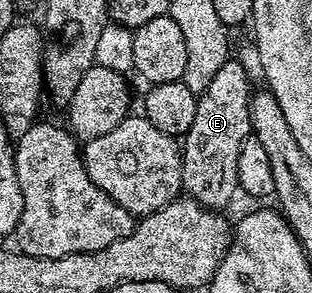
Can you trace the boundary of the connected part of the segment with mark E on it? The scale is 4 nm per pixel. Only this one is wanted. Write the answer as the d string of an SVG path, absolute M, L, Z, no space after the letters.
M236 59L225 62L207 89L198 94L194 124L181 139L181 186L184 194L200 207L224 212L233 194L238 194L239 149L243 149L243 141L250 138L253 130L250 98L249 75Z

